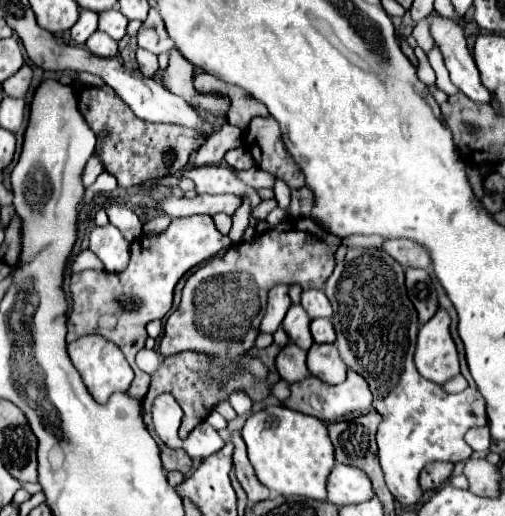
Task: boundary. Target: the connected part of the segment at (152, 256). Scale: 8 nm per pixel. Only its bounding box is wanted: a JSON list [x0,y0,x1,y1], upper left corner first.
[67,216,231,400]

